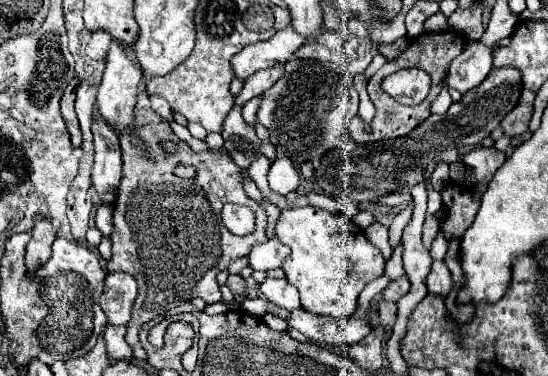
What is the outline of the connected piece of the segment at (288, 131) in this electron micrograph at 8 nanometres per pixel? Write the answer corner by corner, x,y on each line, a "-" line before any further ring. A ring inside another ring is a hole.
291,59
285,63
285,71
279,81
263,93
257,119
269,129
271,143
281,157
289,157
295,169
301,169
305,161
321,159
331,149
339,149
347,139
349,109
357,113
359,97
355,97
353,79
339,63

